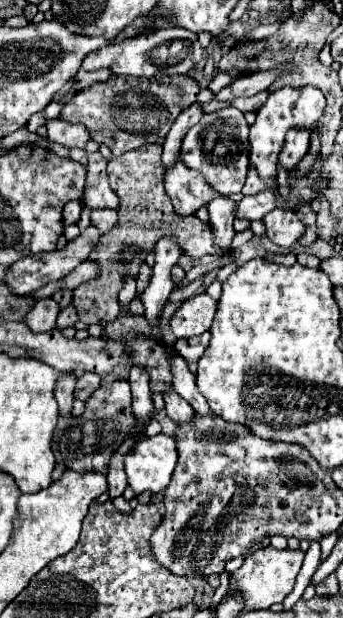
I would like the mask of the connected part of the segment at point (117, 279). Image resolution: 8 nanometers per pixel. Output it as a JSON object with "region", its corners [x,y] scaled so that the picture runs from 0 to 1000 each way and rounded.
{"region":[[[423,233],[399,243],[364,246],[347,256],[329,256],[312,272],[318,298],[329,311],[347,317],[347,356],[341,366],[318,375],[306,375],[283,398],[271,401],[271,411],[259,411],[259,421],[289,427],[283,450],[242,456],[213,469],[207,492],[230,508],[230,518],[259,524],[294,524],[294,521],[329,521],[347,511],[341,495],[341,476],[359,466],[364,450],[399,450],[405,430],[417,417],[452,405],[458,388],[475,382],[510,385],[510,392],[528,398],[534,411],[557,417],[586,417],[598,411],[662,411],[662,405],[633,405],[621,392],[621,375],[609,366],[598,366],[574,350],[539,353],[516,350],[504,343],[504,333],[493,327],[493,317],[475,304],[475,282],[481,269],[469,262],[469,236],[464,233]]]}

